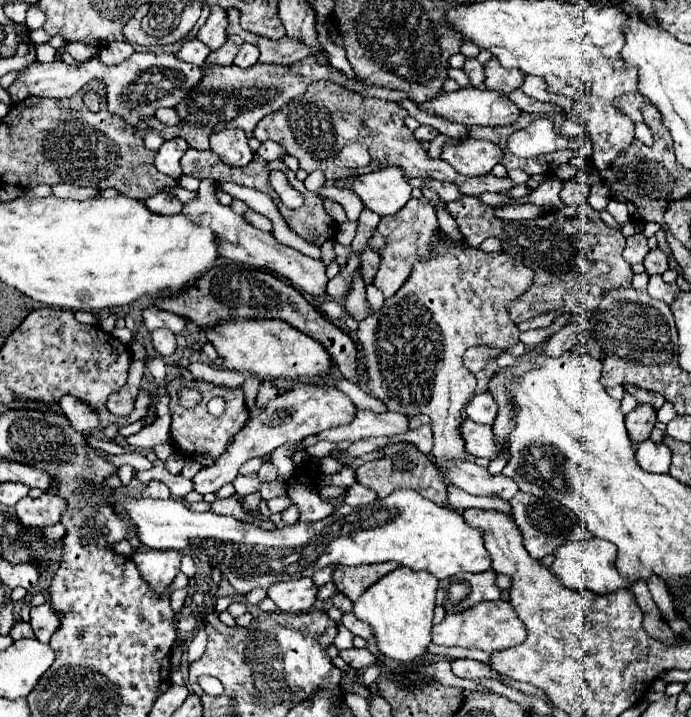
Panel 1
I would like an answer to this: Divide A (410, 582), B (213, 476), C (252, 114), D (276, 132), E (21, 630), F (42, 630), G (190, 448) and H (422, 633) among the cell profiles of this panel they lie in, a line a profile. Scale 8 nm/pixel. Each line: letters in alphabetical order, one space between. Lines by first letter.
A H
B
C
D
E
F
G

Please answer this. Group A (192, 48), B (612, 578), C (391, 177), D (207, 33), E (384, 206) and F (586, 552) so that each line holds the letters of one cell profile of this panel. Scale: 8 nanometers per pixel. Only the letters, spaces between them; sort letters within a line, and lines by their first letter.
A
B F
C E
D

